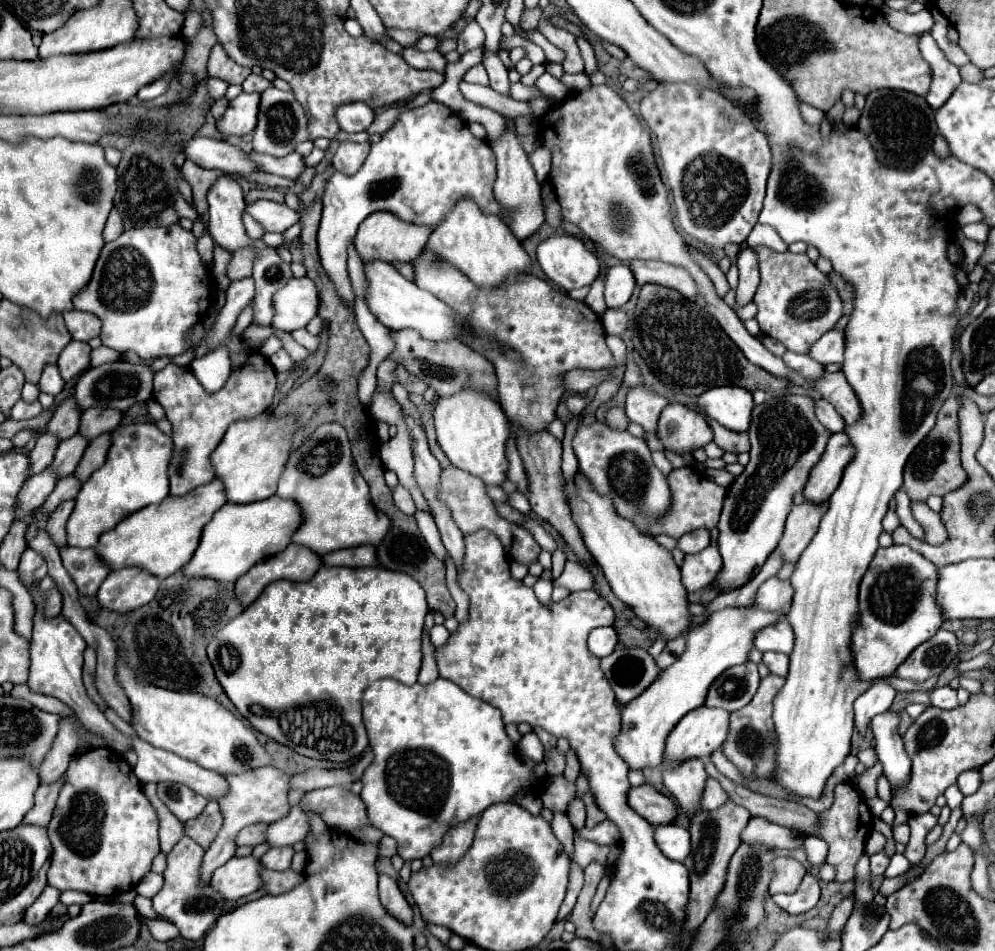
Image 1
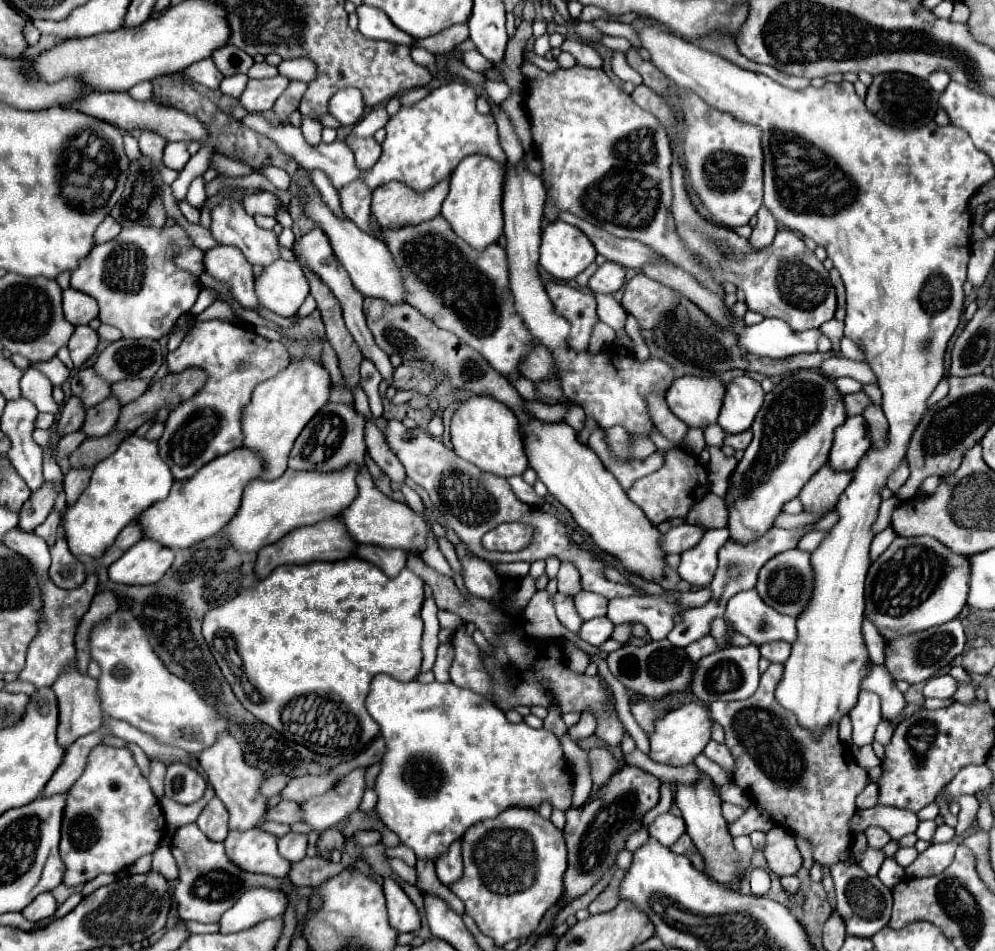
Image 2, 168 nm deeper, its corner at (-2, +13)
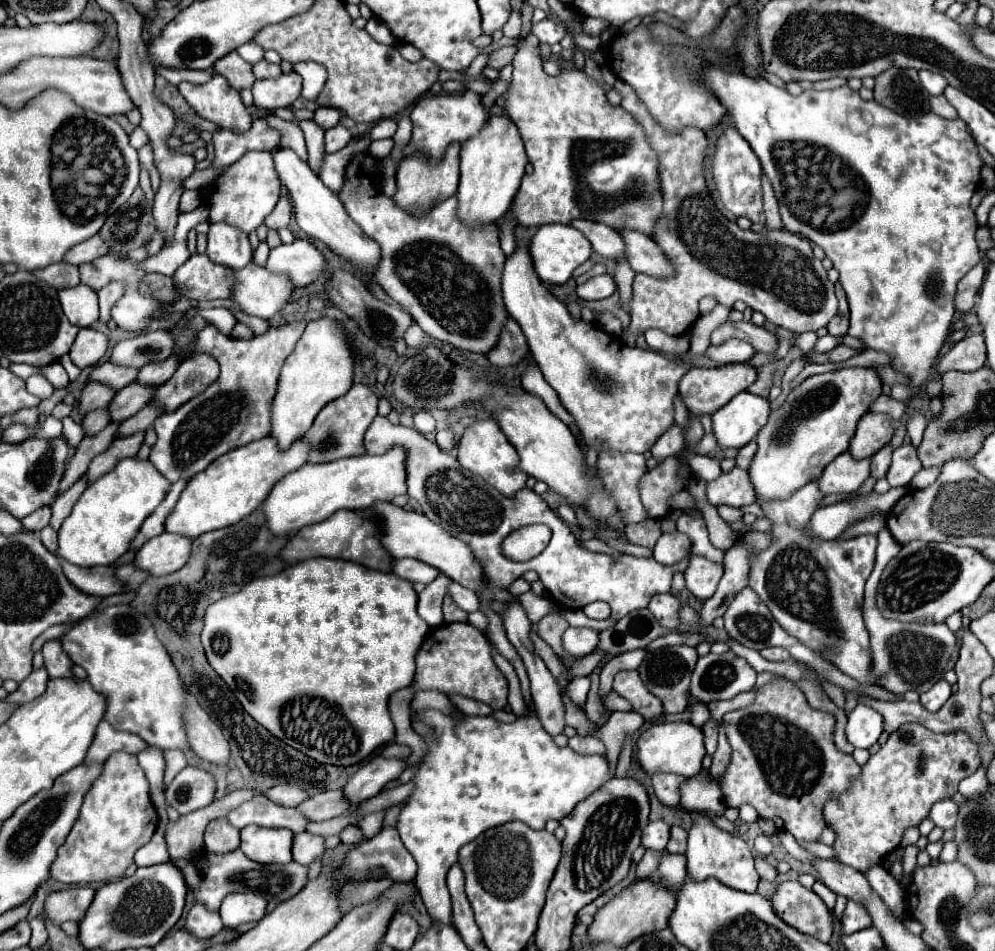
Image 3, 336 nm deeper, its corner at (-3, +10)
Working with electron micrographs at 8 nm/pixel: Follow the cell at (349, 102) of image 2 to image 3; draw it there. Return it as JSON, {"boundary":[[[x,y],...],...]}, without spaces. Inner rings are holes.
{"boundary":[[[319,107],[313,113],[313,121],[323,129],[335,127],[341,121],[341,117],[343,117],[343,113],[339,113],[339,109],[331,109],[331,107]]]}

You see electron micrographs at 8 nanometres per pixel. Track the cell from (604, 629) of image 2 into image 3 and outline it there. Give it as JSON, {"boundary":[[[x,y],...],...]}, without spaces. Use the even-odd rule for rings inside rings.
{"boundary":[[[569,627],[563,633],[563,649],[573,657],[589,655],[595,649],[595,643],[599,643],[599,633],[593,629]]]}

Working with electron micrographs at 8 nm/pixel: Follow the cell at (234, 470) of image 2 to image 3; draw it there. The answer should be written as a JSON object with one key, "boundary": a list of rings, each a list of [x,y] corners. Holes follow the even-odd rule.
{"boundary":[[[263,437],[219,457],[219,461],[211,463],[203,473],[197,473],[189,481],[175,505],[175,511],[165,521],[165,531],[195,539],[199,537],[199,533],[207,533],[211,529],[221,529],[233,525],[235,521],[241,521],[269,497],[277,481],[307,463],[309,451],[311,445],[309,441],[305,441],[305,437],[299,437],[287,451],[281,451],[273,437]]]}

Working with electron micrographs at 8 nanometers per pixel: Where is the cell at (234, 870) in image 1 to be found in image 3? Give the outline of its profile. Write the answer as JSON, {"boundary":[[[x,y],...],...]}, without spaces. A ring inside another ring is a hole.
{"boundary":[[[249,825],[241,831],[241,851],[259,863],[287,863],[291,861],[291,845],[295,833],[289,829],[267,829]]]}

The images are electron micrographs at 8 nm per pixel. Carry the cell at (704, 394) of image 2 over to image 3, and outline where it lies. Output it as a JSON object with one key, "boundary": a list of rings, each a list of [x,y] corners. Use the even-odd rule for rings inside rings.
{"boundary":[[[731,363],[731,365],[721,365],[715,369],[693,367],[679,381],[679,393],[691,413],[695,413],[695,415],[715,413],[719,407],[723,407],[727,401],[731,401],[731,397],[745,391],[755,379],[757,379],[757,369],[749,363]]]}

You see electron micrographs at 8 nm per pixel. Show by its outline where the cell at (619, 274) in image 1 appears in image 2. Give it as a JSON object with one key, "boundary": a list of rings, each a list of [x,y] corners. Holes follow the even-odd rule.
{"boundary":[[[604,262],[598,272],[590,278],[588,286],[592,292],[604,292],[604,294],[614,294],[616,290],[622,288],[626,280],[626,270],[618,266],[616,262]]]}

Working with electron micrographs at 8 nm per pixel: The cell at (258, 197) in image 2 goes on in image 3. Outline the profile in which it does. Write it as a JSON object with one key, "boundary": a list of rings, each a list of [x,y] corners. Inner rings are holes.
{"boundary":[[[247,153],[239,161],[227,167],[217,181],[201,197],[201,203],[209,209],[209,223],[229,223],[243,233],[255,231],[263,219],[275,209],[281,193],[281,181],[275,173],[271,153]]]}

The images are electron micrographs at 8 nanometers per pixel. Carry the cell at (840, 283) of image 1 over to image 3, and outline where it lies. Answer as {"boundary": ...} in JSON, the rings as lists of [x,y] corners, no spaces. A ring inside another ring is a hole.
{"boundary":[[[835,283],[835,289],[837,289],[837,299],[839,299],[839,311],[829,321],[827,331],[829,331],[829,335],[843,337],[843,335],[847,335],[847,329],[849,329],[849,307],[847,307],[847,297],[845,297],[843,287],[839,283]]]}

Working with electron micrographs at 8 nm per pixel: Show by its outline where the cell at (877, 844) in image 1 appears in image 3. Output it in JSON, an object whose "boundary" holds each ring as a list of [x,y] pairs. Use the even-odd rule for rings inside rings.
{"boundary":[[[905,723],[889,735],[887,743],[869,757],[861,767],[849,789],[837,797],[831,797],[823,805],[823,819],[837,835],[833,843],[835,859],[865,873],[873,865],[879,865],[891,851],[895,851],[903,839],[905,829],[917,827],[927,815],[933,803],[957,793],[961,779],[973,775],[979,769],[979,747],[965,733],[933,733],[919,723]]]}

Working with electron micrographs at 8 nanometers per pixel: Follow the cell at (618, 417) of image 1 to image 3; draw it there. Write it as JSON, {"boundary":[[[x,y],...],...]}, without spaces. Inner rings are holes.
{"boundary":[[[517,247],[515,253],[505,261],[501,291],[507,311],[515,315],[515,321],[521,325],[527,337],[533,361],[539,365],[545,381],[559,395],[561,405],[575,419],[585,447],[591,447],[597,453],[603,449],[619,453],[645,453],[651,449],[651,445],[655,445],[657,437],[673,425],[673,397],[677,393],[679,379],[689,371],[689,367],[657,351],[629,347],[615,335],[607,333],[599,323],[575,319],[569,309],[555,299],[547,287],[543,287],[539,277],[535,277],[527,247]]]}

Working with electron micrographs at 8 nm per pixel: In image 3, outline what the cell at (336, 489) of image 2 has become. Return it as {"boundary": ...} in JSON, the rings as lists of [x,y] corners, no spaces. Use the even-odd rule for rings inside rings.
{"boundary":[[[391,447],[383,455],[357,455],[331,463],[305,463],[301,469],[285,475],[263,503],[267,525],[273,533],[299,531],[305,525],[325,521],[339,509],[367,509],[375,503],[389,503],[393,497],[407,493],[405,449]]]}

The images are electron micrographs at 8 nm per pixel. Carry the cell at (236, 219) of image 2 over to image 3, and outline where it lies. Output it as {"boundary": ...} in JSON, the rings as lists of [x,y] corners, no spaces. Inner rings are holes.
{"boundary":[[[213,223],[207,233],[207,239],[207,257],[217,265],[229,269],[243,269],[253,259],[247,235],[239,233],[239,229],[231,225]]]}

